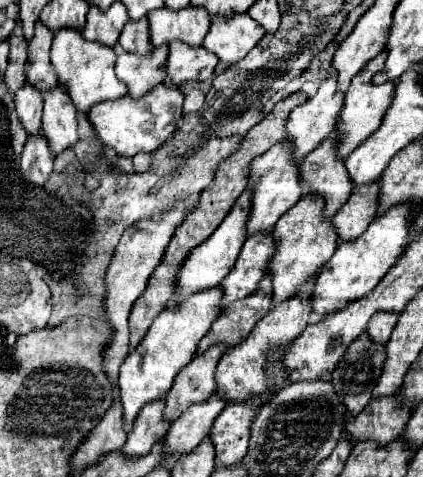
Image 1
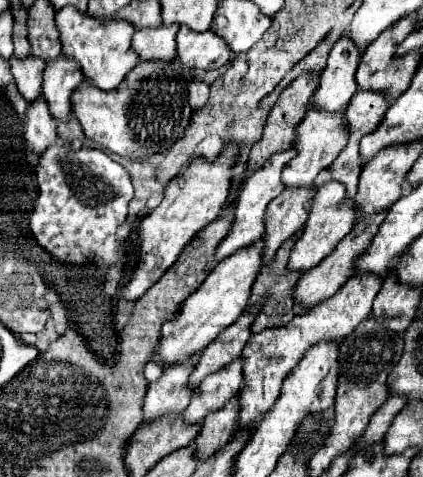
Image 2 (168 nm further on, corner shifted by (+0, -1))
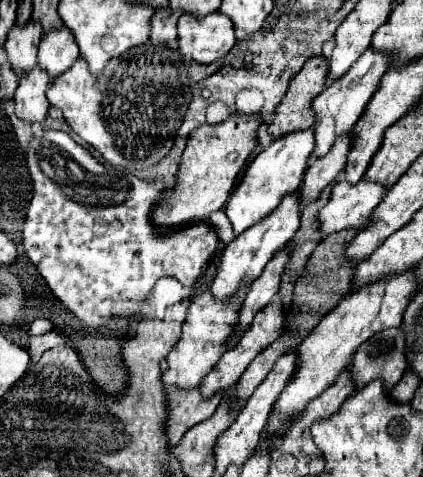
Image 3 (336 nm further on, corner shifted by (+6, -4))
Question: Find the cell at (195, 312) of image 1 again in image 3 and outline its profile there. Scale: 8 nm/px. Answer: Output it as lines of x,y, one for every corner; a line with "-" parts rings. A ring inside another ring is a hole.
296,190
292,194
286,194
282,198
282,202
274,208
274,212
268,214
268,218
260,220
260,224
254,224
252,228
246,228
240,236
236,236
224,248
216,278
210,284
212,294
218,296
218,298
224,298
224,296
230,296
232,292
236,292
236,288
242,282
250,284
252,280
256,280
260,276
260,272
264,270
264,266
268,264
268,260
294,238
298,228
300,228
300,196
298,196
298,190

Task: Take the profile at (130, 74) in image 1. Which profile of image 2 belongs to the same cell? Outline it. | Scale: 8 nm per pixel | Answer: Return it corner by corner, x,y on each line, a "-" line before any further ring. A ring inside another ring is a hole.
178,25
158,27
158,29
144,29
136,31
132,39
132,51
138,55
140,61
174,61
176,57
176,33

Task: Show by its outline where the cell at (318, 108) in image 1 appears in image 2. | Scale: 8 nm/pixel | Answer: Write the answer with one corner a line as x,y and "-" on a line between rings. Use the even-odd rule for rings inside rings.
344,37
332,47
328,65
320,75
320,85
312,97
310,107
324,109
328,113
340,113
350,103
350,97
358,91
354,85
354,73
360,57
354,53
354,45

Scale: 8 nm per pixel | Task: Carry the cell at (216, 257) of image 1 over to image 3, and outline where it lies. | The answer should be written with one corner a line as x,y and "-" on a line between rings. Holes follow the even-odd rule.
314,128
308,130
296,130
286,136
276,138
268,148
264,148
248,166
244,172
240,184
230,194
230,200
226,204
226,214
234,226
234,234
242,234
246,228
254,226
262,218
266,218
284,198
284,194
294,192
300,188
304,180
304,172
308,168
308,160
314,152
316,140
314,140

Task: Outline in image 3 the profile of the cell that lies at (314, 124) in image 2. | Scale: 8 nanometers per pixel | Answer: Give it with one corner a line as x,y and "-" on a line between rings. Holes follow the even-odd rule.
368,48
354,64
352,68
340,76
336,82
332,82
312,104
312,108
316,110
316,148
314,148
314,158
324,156
324,152
328,152
328,148
332,148
334,140
342,134
348,132
360,118
360,114
366,110
366,104
370,102
372,94
380,88
380,80
382,74
386,72
386,68
390,66
388,60
388,52
378,52
374,48

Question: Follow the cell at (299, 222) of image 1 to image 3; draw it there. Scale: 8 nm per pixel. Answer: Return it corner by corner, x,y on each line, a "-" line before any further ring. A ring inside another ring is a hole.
340,180
332,190
330,202
320,210
318,220
322,224
322,234
328,236
344,228
366,226
372,210
382,202
388,190
390,188
384,184
372,180
360,180
356,184

